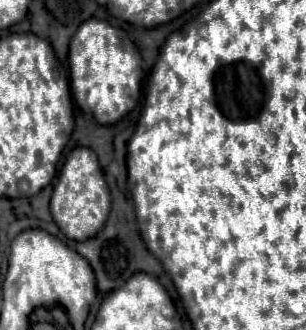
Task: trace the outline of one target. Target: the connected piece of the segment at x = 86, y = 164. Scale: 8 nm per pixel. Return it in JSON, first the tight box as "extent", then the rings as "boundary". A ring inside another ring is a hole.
{"extent":[50,147,110,241],"boundary":[[[76,147],[64,161],[58,181],[54,185],[54,193],[50,199],[50,211],[60,227],[60,231],[74,241],[86,241],[94,237],[110,211],[110,191],[104,181],[102,169],[98,165],[98,157],[92,149],[88,147]]]}

